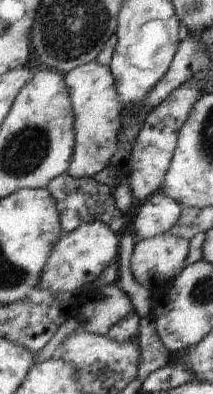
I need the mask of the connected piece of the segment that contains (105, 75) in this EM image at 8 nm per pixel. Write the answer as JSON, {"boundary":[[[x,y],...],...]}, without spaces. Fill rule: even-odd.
{"boundary":[[[91,61],[63,75],[74,114],[75,144],[68,173],[76,179],[91,178],[109,166],[118,148],[122,102],[110,67]]]}

